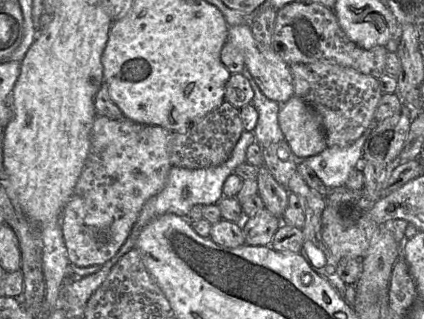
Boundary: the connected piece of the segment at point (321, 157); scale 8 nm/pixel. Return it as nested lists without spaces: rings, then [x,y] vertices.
[[[372,122],[359,139],[347,147],[327,147],[304,160],[330,190],[345,186],[352,170],[362,162],[364,144],[380,122]]]

